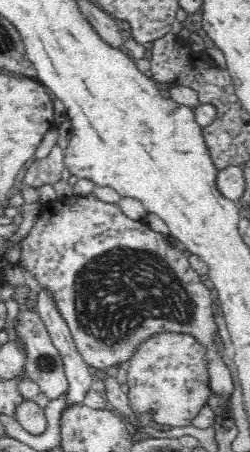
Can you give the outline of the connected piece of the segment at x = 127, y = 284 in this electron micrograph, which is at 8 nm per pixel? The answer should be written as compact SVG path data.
M72 194L44 204L38 220L20 241L20 259L17 262L30 272L41 290L49 292L59 315L71 330L73 341L82 358L98 370L121 367L132 356L135 345L162 331L190 333L204 345L209 356L211 393L230 395L234 391L232 375L222 360L214 334L219 320L212 313L210 289L192 268L188 253L170 246L168 238L151 230L144 220L132 220L118 203L102 202L96 194Z

